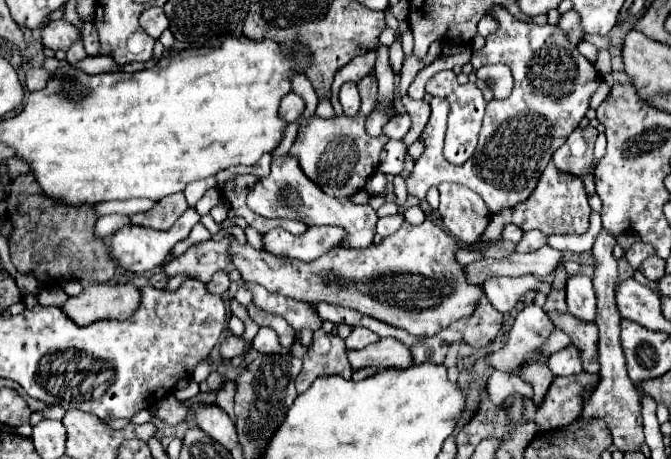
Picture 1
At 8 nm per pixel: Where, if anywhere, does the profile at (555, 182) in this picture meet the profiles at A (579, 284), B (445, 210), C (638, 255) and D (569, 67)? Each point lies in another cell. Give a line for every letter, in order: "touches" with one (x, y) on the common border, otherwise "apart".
A: apart
B: touches (483, 229)
C: apart
D: touches (529, 195)

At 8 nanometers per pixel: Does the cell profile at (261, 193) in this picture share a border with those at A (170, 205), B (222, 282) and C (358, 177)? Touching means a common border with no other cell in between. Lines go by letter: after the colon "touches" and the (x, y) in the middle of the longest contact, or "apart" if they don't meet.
A: apart
B: apart
C: touches (313, 180)

